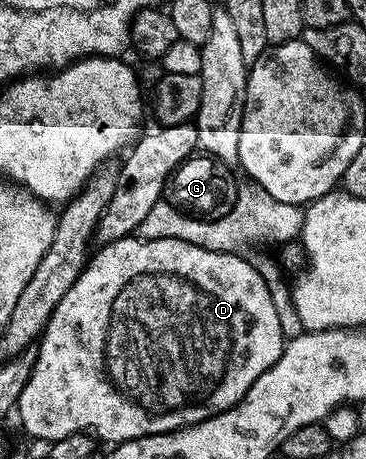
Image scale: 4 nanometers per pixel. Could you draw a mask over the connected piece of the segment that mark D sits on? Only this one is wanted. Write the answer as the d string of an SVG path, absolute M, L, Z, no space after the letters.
M137 235L114 241L110 245L102 245L99 250L98 254L95 252L87 260L82 274L78 276L76 283L72 283L68 295L60 299L37 342L34 370L16 406L16 417L22 420L28 436L46 441L45 443L53 443L70 435L89 431L95 438L103 437L109 443L121 443L183 429L228 411L250 390L252 383L256 383L256 379L260 379L260 375L264 375L264 371L268 371L268 367L272 367L276 359L280 359L284 348L280 315L276 315L276 307L272 303L272 295L265 279L249 260L245 261L245 256L208 251L180 239L144 241Z

